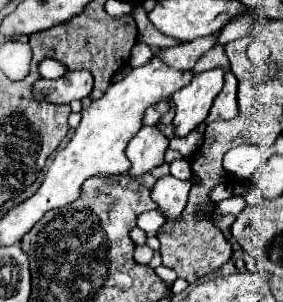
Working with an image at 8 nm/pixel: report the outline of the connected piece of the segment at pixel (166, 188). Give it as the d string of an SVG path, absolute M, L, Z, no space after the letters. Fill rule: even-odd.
M172 175L160 177L156 181L156 185L152 187L152 201L158 205L160 213L170 219L170 221L178 221L180 213L186 207L188 201L188 193L190 193L190 181L180 181Z

